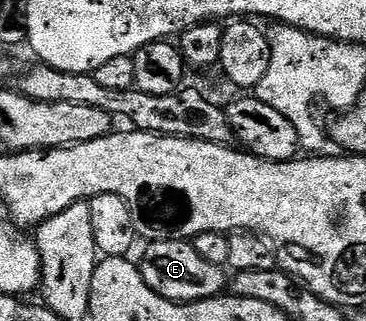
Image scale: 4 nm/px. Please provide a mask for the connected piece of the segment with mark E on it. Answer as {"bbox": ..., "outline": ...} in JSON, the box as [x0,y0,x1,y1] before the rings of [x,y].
{"bbox":[140,240,228,304],"outline":[[[152,240],[145,245],[146,249],[142,252],[142,260],[140,259],[140,267],[144,282],[156,294],[160,294],[160,298],[170,300],[174,304],[191,304],[197,300],[211,300],[214,296],[221,296],[228,288],[228,272],[226,268],[220,266],[212,266],[212,262],[200,258],[200,254],[196,254],[193,243],[189,240]]]}

